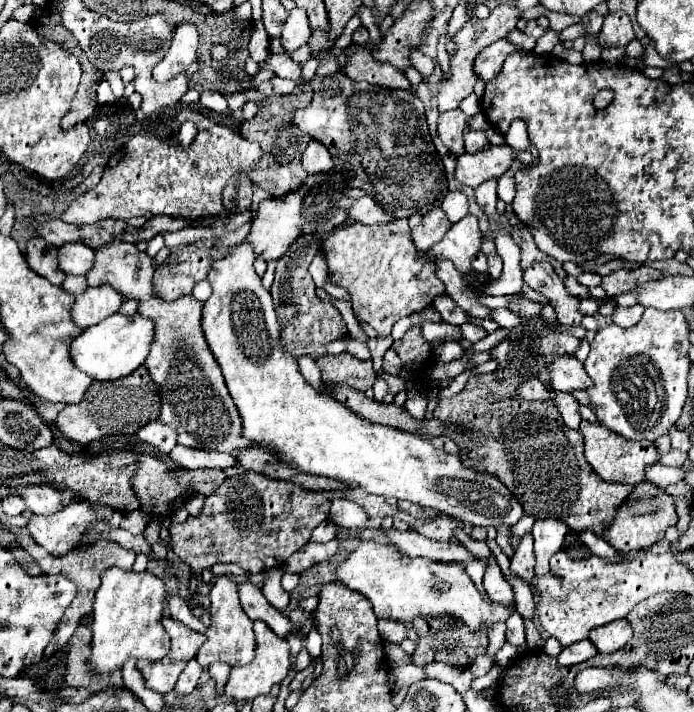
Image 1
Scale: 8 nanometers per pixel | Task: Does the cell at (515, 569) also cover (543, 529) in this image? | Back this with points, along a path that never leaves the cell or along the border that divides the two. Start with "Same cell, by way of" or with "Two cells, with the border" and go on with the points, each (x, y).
Two cells, with the border (531, 534), (533, 537), (533, 546), (536, 556), (536, 562), (534, 567), (535, 578)

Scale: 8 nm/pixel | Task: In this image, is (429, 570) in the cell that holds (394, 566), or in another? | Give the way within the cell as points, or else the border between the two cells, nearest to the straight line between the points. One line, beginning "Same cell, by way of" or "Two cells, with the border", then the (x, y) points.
Same cell, by way of (410, 573)

